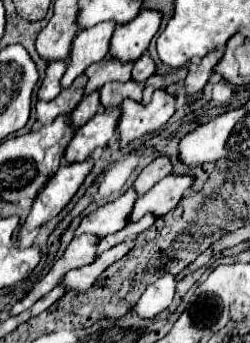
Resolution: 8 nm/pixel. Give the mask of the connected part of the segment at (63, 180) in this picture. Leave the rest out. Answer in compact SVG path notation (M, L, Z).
M90 158L84 162L60 166L60 170L48 180L48 184L36 196L32 210L26 218L26 222L22 224L22 228L36 230L42 224L46 224L48 220L52 220L70 202L70 198L76 194L76 190L82 186L82 182L84 182L86 174L92 170L92 166L94 166L94 162Z

